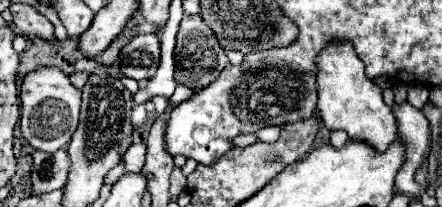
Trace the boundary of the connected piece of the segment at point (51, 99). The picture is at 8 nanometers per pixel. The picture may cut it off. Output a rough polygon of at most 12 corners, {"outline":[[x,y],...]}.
{"outline":[[60,68],[22,80],[20,130],[54,154],[76,130],[82,92]]}

